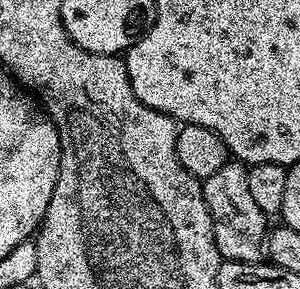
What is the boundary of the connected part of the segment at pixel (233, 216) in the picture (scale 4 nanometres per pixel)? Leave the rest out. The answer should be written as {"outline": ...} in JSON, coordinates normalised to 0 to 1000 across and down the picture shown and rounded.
{"outline":[[[770,550],[747,578],[733,578],[733,592],[707,592],[707,606],[673,626],[673,671],[707,744],[707,799],[743,903],[857,907],[893,817],[893,744],[867,730],[867,713],[840,692],[820,630],[820,592],[823,574],[803,557]]]}

